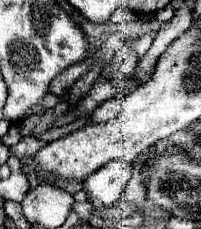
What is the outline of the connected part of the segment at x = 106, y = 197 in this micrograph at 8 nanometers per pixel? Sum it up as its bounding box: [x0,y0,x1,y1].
[83,162,131,210]

